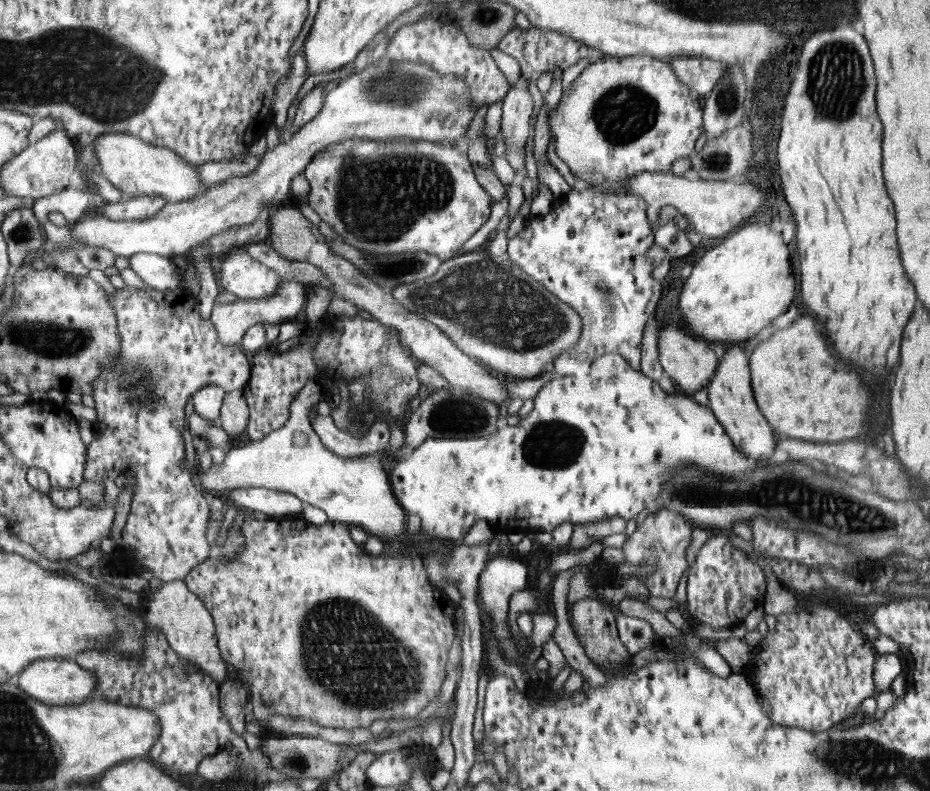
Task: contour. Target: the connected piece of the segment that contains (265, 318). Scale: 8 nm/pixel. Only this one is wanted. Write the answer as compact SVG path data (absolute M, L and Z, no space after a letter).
M282 280L278 290L274 291L270 298L264 300L242 300L238 299L230 304L218 304L212 308L211 321L215 324L219 333L219 339L225 345L240 344L243 335L255 324L269 326L296 320L300 310L304 310L306 304L307 287L304 283L296 280Z

